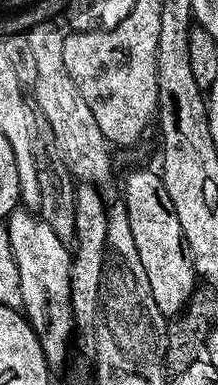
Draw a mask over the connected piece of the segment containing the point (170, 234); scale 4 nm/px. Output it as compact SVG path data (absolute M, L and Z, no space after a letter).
M135 169L127 177L123 185L122 204L129 215L129 228L133 230L133 243L137 243L137 255L141 255L141 263L145 266L145 275L149 275L149 288L153 290L153 299L164 317L171 319L184 312L191 292L197 287L197 274L191 258L185 248L181 219L177 219L177 211L173 211L173 199L169 199L169 191L165 191L165 183L158 172L151 169Z

